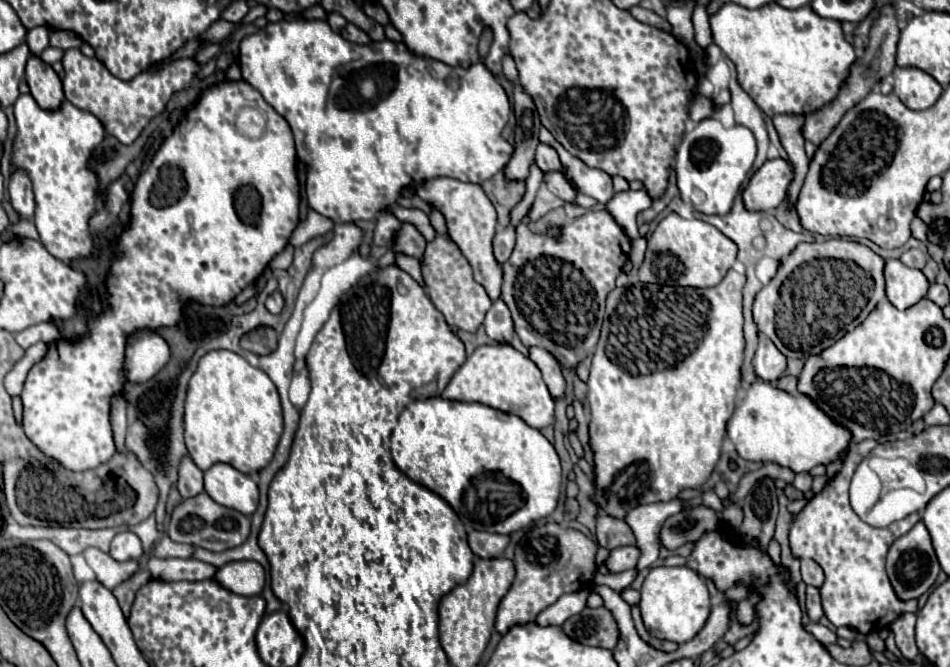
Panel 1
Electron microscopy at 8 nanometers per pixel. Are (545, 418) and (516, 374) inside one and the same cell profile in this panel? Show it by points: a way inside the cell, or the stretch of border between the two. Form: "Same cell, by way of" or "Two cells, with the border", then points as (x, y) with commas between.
Same cell, by way of (528, 398)

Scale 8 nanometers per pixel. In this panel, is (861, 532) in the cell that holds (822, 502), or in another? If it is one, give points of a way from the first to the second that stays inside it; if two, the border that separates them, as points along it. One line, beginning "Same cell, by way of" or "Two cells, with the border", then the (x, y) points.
Same cell, by way of (854, 522)

